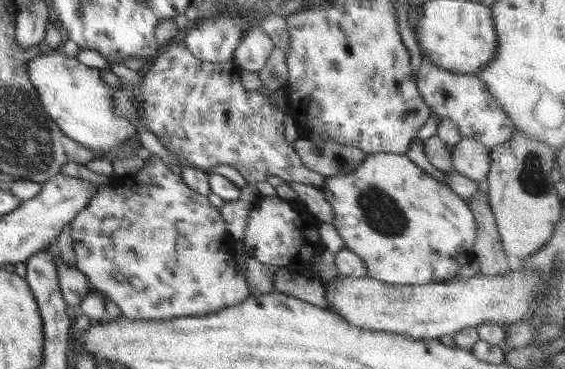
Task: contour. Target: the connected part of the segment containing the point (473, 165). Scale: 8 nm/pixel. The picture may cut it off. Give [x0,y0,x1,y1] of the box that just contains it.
[451,137,492,182]

